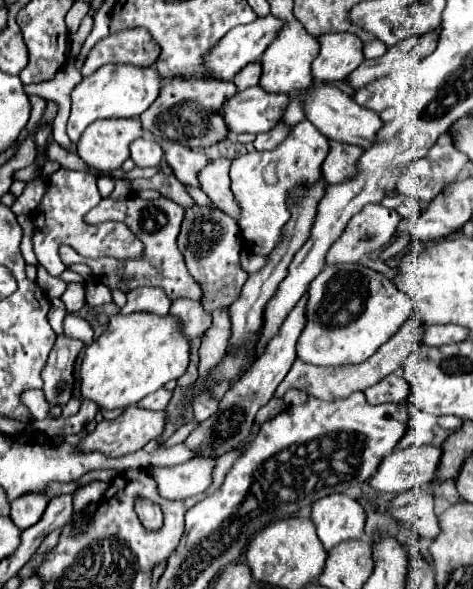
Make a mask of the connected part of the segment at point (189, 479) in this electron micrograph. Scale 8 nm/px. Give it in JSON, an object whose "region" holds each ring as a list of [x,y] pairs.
{"region":[[[193,458],[185,464],[157,468],[149,466],[149,476],[157,482],[157,490],[165,500],[185,500],[189,496],[197,496],[205,492],[211,484],[215,460],[199,460]]]}

